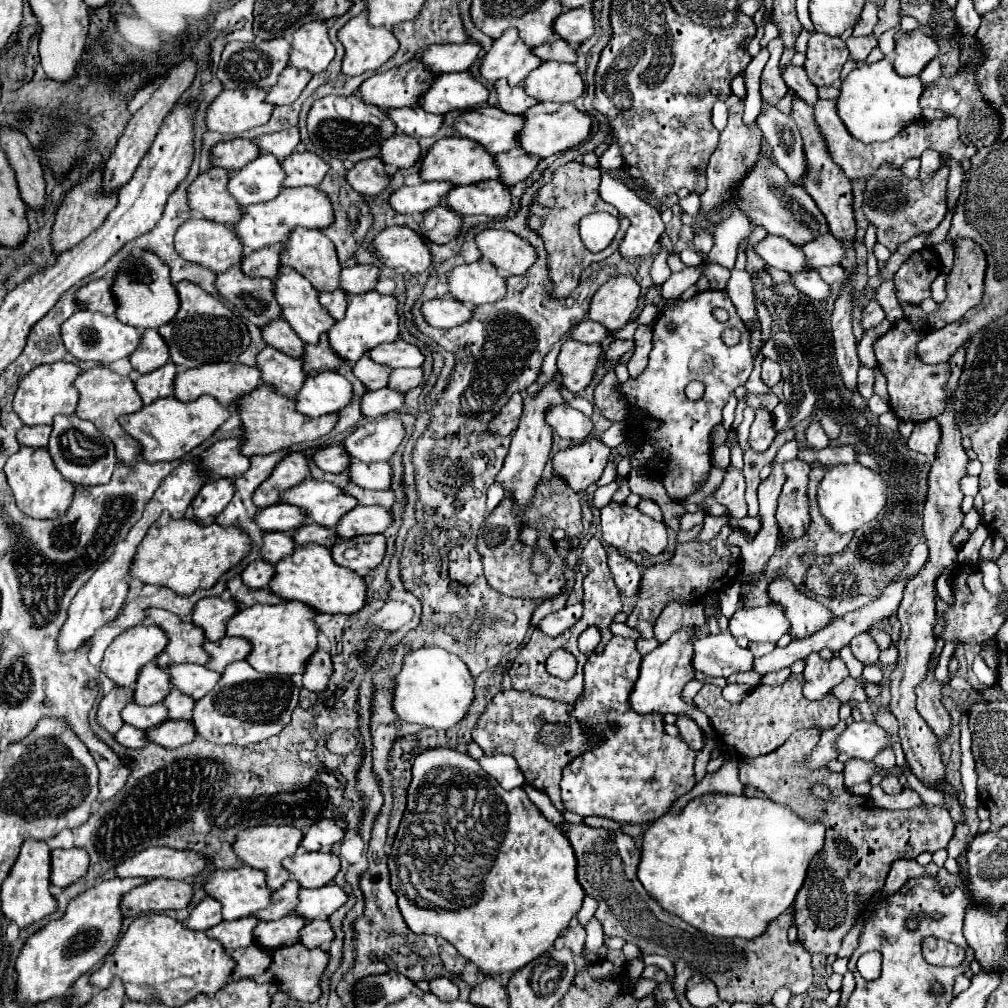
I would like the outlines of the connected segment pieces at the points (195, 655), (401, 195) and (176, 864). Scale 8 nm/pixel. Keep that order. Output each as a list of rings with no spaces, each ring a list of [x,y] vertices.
[[[145,609],[145,615],[147,619],[153,619],[153,623],[161,627],[169,639],[165,649],[155,659],[159,667],[167,669],[167,665],[187,663],[189,659],[193,659],[193,663],[199,663],[199,665],[207,663],[207,653],[203,649],[203,641],[205,641],[203,629],[163,609]]]
[[[433,181],[433,183],[421,183],[415,187],[401,187],[395,193],[389,195],[389,205],[397,213],[425,213],[441,203],[443,193],[451,189],[453,185],[447,185],[445,181]]]
[[[149,847],[115,867],[117,877],[151,879],[185,879],[203,871],[205,857],[191,851],[175,851],[167,847]]]

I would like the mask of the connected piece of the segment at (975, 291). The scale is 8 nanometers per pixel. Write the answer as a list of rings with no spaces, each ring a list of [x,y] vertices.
[[[973,239],[955,241],[955,265],[953,265],[951,273],[947,275],[947,299],[939,305],[939,309],[935,313],[927,315],[931,329],[941,329],[943,325],[959,321],[969,309],[979,305],[981,295],[983,295],[985,269],[987,269],[987,259],[985,259],[985,251],[981,249],[979,243],[975,243]]]

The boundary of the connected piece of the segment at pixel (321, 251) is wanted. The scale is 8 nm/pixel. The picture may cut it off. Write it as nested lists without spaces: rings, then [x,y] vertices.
[[[295,227],[281,251],[281,263],[301,273],[317,291],[339,287],[339,259],[331,241],[319,229]]]

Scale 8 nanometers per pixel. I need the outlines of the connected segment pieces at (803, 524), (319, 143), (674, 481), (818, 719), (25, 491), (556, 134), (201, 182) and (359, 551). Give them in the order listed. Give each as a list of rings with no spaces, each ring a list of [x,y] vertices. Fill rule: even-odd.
[[[793,459],[785,461],[783,469],[787,473],[787,481],[779,495],[779,507],[775,517],[783,535],[799,537],[799,533],[803,533],[803,529],[807,529],[809,525],[809,501],[805,493],[809,463]]]
[[[353,93],[349,97],[327,95],[315,101],[309,109],[307,133],[315,147],[321,147],[325,153],[341,159],[345,165],[353,165],[355,161],[377,157],[379,145],[383,145],[387,137],[395,135],[395,125],[387,121],[387,115],[379,107],[367,105],[363,99],[359,99],[359,93]]]
[[[709,289],[661,311],[657,323],[653,325],[653,351],[649,353],[645,371],[637,379],[629,377],[625,383],[617,385],[617,391],[629,407],[639,407],[643,417],[659,421],[659,427],[647,433],[643,433],[645,429],[639,423],[629,421],[627,439],[633,441],[635,437],[649,437],[655,441],[653,447],[657,457],[661,457],[661,451],[669,455],[663,459],[663,469],[657,473],[657,479],[663,483],[671,499],[685,499],[707,481],[711,469],[711,431],[723,421],[721,411],[729,395],[749,379],[753,359],[751,335],[739,319],[727,291]],[[713,307],[723,307],[729,313],[729,321],[717,323],[711,313]],[[671,321],[677,325],[673,333],[667,329],[667,323]],[[727,327],[737,327],[743,333],[739,345],[727,347],[721,341],[721,333]],[[691,381],[705,383],[705,395],[699,401],[689,401],[685,397],[685,387]]]
[[[791,673],[781,685],[755,687],[739,703],[725,701],[721,695],[721,687],[717,685],[703,685],[701,691],[695,695],[695,703],[709,717],[711,727],[717,731],[717,737],[723,741],[723,745],[733,747],[735,753],[739,753],[741,757],[759,757],[775,751],[797,729],[819,727],[825,731],[839,723],[841,701],[831,691],[819,701],[809,701],[801,693],[803,685],[805,677]]]
[[[23,425],[17,431],[17,441],[19,441],[19,445],[29,445],[29,447],[21,447],[5,463],[5,475],[7,475],[9,487],[13,491],[13,497],[17,501],[17,507],[25,515],[35,517],[35,519],[61,517],[69,509],[73,491],[75,491],[75,487],[55,469],[55,463],[45,447],[49,441],[49,433],[51,433],[49,425],[35,425],[35,427]]]
[[[537,103],[523,113],[523,127],[519,131],[519,145],[537,157],[549,157],[571,147],[577,147],[581,141],[587,139],[591,131],[591,117],[579,111],[573,103],[569,105],[555,105],[555,103]]]
[[[215,167],[201,173],[187,187],[187,201],[197,215],[215,223],[235,225],[241,207],[235,205],[235,201],[231,201],[231,195],[227,193],[227,177],[229,173],[225,169]]]
[[[375,533],[375,535],[359,535],[353,539],[343,539],[331,547],[331,555],[337,565],[357,573],[365,573],[375,569],[383,561],[385,537]]]

